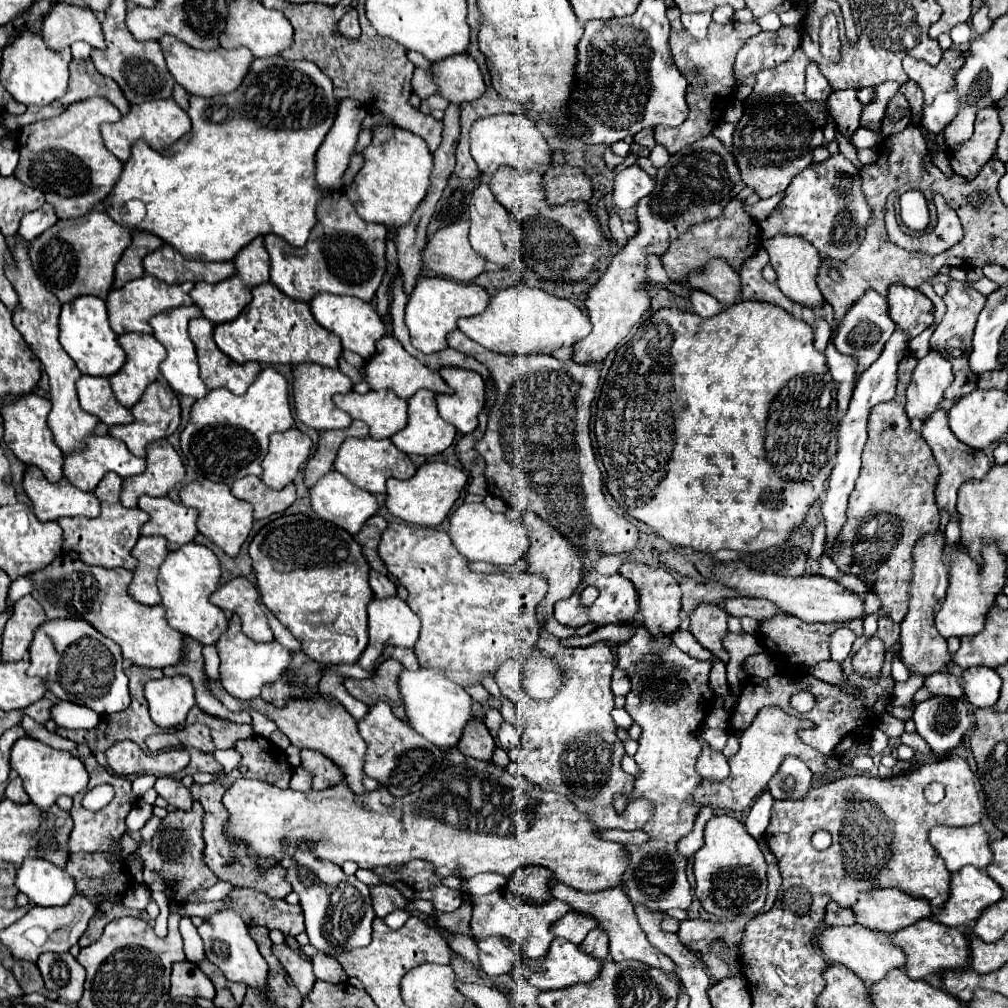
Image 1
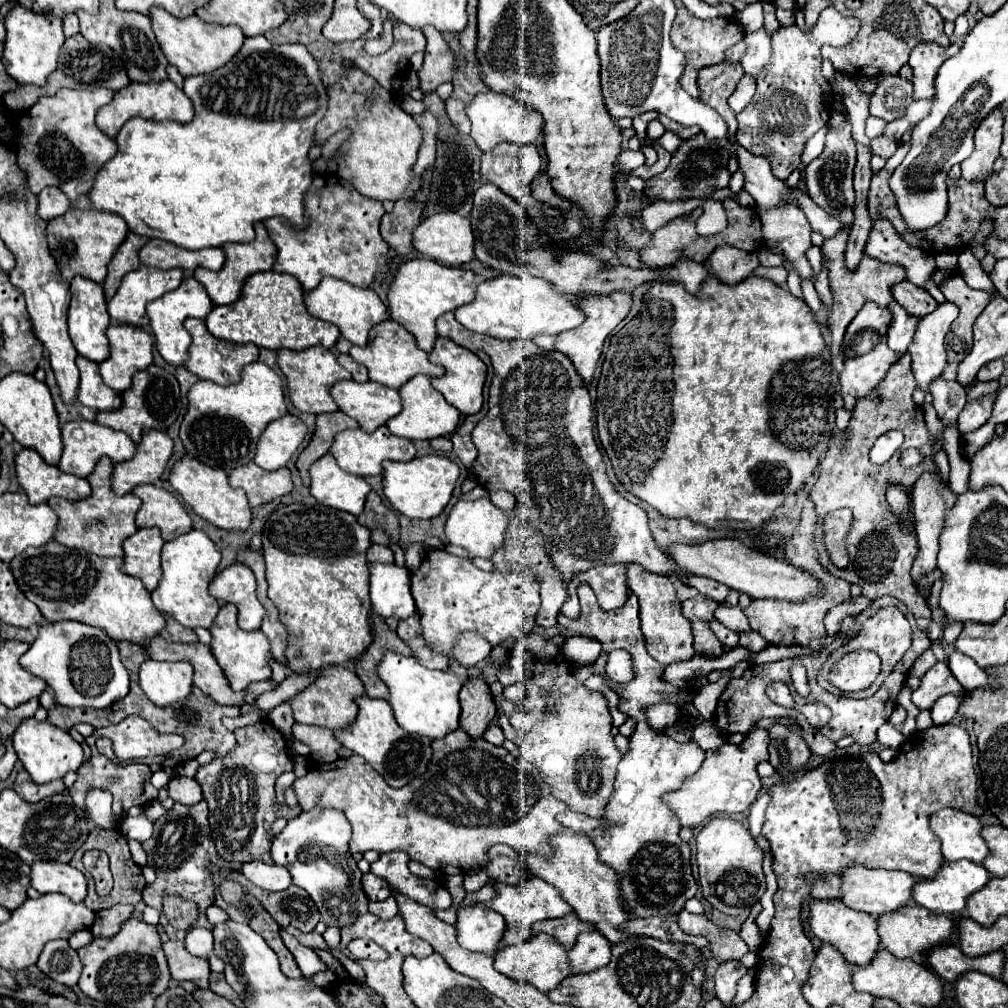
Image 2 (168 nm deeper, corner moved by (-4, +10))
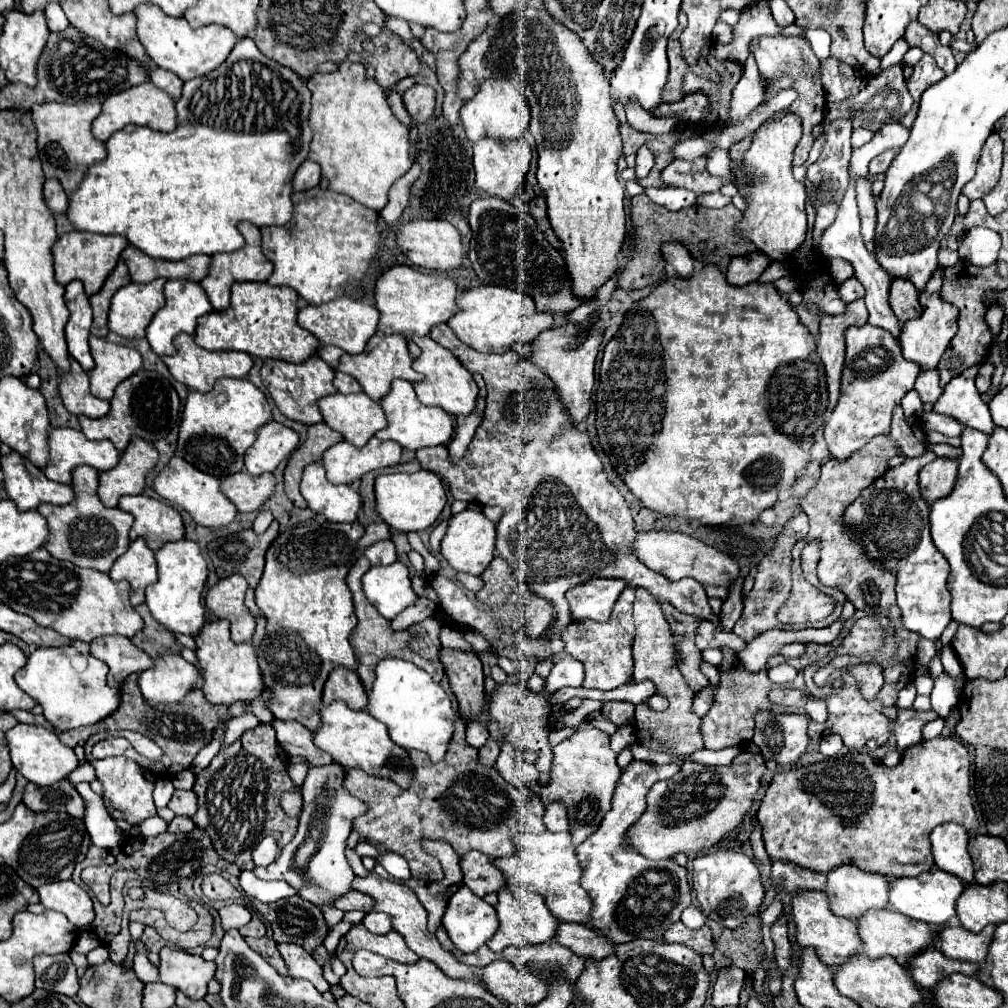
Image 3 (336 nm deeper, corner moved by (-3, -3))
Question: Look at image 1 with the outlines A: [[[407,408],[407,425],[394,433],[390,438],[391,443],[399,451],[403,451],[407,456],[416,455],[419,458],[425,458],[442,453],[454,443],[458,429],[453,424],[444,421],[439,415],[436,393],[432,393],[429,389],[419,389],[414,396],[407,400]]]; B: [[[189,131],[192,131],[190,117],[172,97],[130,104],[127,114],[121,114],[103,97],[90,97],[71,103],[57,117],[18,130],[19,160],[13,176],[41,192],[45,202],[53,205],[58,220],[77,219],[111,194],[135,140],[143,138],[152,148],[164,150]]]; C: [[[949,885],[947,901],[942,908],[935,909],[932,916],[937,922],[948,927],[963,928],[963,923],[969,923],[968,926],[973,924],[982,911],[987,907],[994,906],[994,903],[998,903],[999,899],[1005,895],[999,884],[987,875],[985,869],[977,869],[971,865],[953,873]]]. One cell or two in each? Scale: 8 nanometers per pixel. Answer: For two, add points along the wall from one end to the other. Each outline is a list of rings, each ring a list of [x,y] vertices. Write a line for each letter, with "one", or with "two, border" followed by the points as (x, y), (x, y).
A: one
B: two, border (122, 114), (114, 121), (104, 122), (99, 128), (104, 146), (122, 162)
C: one

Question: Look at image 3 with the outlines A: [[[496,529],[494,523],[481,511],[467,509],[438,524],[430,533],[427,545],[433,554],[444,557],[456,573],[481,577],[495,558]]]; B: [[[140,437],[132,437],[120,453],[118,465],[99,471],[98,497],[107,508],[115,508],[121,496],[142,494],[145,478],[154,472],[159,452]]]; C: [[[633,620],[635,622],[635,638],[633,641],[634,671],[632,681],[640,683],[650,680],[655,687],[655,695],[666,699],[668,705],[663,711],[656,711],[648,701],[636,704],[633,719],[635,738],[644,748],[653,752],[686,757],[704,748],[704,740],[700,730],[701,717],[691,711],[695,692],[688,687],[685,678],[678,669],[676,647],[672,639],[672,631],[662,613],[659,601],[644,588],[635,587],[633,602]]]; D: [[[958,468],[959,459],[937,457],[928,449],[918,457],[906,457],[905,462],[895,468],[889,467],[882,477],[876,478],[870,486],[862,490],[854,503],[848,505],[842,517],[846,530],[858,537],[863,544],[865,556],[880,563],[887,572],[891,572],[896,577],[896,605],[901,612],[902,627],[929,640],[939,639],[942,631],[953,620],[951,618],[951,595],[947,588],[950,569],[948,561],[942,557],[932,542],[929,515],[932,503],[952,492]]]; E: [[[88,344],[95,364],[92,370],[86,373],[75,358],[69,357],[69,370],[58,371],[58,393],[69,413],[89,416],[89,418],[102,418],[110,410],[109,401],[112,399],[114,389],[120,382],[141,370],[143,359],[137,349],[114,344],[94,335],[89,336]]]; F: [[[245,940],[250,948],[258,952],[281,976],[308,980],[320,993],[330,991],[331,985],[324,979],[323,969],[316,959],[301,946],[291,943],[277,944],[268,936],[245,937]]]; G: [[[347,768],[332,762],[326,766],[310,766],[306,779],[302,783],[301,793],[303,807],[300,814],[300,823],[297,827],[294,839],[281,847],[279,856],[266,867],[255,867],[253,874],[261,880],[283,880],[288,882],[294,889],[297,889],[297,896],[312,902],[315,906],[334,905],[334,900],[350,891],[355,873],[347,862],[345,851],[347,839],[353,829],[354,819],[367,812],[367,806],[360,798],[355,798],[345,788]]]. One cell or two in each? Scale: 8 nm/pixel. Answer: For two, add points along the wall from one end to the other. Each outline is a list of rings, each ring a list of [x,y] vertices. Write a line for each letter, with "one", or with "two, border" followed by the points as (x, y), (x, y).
A: two, border (452, 516), (447, 522), (445, 532), (440, 541), (440, 553)
B: one
C: one
D: two, border (937, 457), (929, 461), (918, 472), (921, 495), (930, 505)
E: two, border (87, 373), (89, 390), (94, 395), (108, 401)
F: two, border (277, 944), (277, 950), (285, 964), (287, 975)
G: one

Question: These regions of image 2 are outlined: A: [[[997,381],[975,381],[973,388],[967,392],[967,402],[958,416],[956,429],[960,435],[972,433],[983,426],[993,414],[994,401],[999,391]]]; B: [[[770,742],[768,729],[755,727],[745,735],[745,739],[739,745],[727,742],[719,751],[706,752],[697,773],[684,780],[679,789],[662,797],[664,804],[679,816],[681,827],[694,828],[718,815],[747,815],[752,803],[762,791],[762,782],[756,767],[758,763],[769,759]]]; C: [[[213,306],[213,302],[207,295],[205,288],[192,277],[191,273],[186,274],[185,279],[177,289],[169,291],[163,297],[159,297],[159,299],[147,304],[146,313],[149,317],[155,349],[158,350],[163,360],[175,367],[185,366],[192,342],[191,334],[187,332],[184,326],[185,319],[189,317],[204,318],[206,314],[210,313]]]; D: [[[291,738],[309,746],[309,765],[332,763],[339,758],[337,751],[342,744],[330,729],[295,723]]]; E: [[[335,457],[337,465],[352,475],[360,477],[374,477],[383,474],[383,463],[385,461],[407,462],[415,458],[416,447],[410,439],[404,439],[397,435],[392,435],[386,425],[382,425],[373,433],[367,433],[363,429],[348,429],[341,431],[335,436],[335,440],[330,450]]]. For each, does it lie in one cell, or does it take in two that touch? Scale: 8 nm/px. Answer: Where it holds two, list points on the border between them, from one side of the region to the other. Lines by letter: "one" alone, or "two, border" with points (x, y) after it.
A: two, border (997, 392), (983, 394), (968, 402)
B: one
C: one
D: one
E: one

